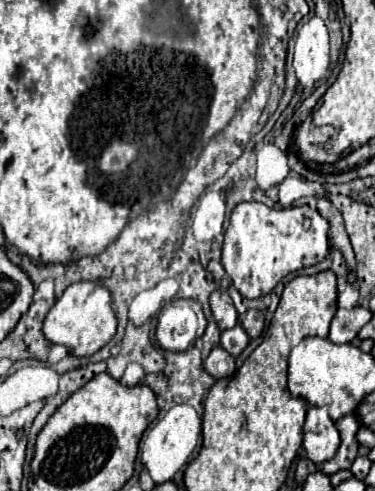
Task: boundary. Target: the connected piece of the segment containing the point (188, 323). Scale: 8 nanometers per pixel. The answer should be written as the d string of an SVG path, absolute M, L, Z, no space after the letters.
M178 298L164 304L164 308L160 310L156 340L164 350L188 350L196 340L196 328L198 336L202 336L206 330L206 318L202 314L202 308L196 304L196 308L192 310L188 306L188 300Z

